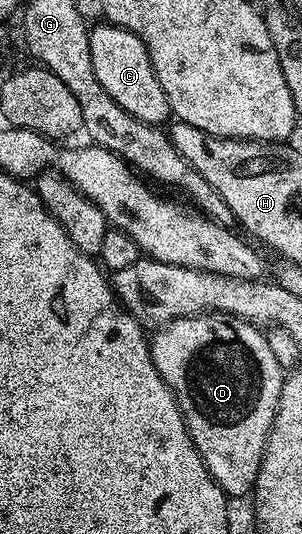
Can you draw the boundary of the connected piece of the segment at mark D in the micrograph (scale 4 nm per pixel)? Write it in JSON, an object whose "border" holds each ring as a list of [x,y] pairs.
{"border":[[[193,314],[172,320],[153,331],[150,351],[156,372],[160,372],[164,384],[168,384],[178,399],[178,407],[186,417],[186,426],[208,472],[230,498],[247,497],[253,491],[254,481],[260,472],[262,449],[266,446],[266,437],[274,423],[284,377],[282,365],[276,360],[272,348],[268,348],[265,333],[252,323],[231,314]]]}

